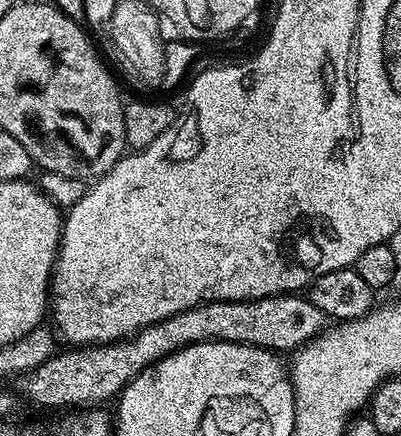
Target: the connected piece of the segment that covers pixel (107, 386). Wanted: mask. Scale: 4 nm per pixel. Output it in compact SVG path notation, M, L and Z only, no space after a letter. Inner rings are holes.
M300 293L250 301L204 303L201 307L186 309L166 321L150 325L130 339L119 339L111 345L89 345L83 349L61 350L33 371L19 376L19 394L24 394L40 407L94 409L104 405L100 403L107 399L115 400L129 381L138 377L138 373L180 347L210 339L222 339L231 343L245 343L251 347L267 347L277 353L292 353L316 336L323 335L325 330L326 316L322 309L318 309L318 305L314 305Z

